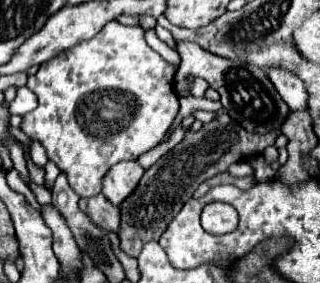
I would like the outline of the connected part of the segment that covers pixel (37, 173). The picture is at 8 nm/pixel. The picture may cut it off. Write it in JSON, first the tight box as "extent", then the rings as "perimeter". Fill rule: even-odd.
{"extent":[20,143,46,185],"perimeter":[[[20,143],[20,145],[22,145],[22,149],[24,149],[24,157],[26,157],[26,163],[28,163],[30,179],[32,179],[36,185],[46,185],[46,171],[32,161],[32,157],[30,157],[30,153],[28,153],[28,147],[26,147],[24,143]]]}

